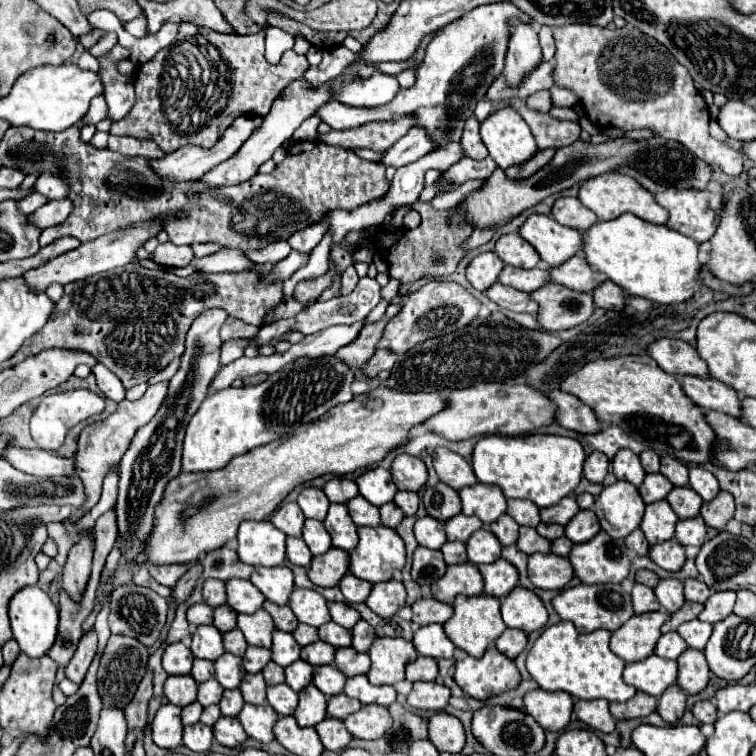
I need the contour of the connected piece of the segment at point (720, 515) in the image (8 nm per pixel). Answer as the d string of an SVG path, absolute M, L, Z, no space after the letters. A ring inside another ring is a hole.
M719 491L719 495L709 501L709 503L703 503L701 505L701 511L699 515L703 517L705 525L707 527L713 527L717 531L723 531L727 521L733 517L735 513L735 503L733 503L733 495L731 493L725 493L725 491Z

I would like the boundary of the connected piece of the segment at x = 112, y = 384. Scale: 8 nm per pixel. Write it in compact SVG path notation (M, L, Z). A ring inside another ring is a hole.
M97 363L93 367L93 375L97 377L97 385L103 391L103 395L115 403L125 399L125 387L121 385L121 381L117 379L117 375L113 375L109 369L105 369L105 365Z

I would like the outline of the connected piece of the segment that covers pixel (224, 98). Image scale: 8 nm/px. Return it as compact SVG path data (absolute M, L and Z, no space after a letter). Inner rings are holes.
M181 23L175 43L161 49L149 63L139 67L139 73L135 77L137 101L125 119L115 121L111 125L111 135L151 139L165 153L173 153L185 145L211 149L221 139L221 133L225 133L225 129L239 115L245 113L267 115L273 101L281 95L281 91L295 79L299 79L309 67L307 59L303 55L297 55L295 51L285 51L279 65L269 65L263 53L265 53L265 31L259 31L255 35L231 35L231 37L215 31L203 35L203 31L197 25Z

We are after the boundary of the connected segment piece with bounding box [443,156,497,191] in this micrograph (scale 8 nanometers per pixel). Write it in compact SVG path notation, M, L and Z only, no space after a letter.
M487 156L483 160L473 160L463 157L443 173L445 191L453 191L469 179L487 179L497 169L497 163Z

